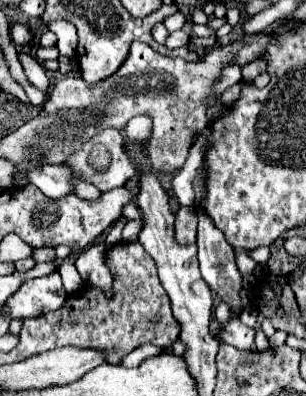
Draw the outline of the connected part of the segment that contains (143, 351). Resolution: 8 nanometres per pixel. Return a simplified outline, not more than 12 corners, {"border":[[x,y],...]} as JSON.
{"border":[[146,343],[124,356],[120,365],[136,367],[163,349]]}

